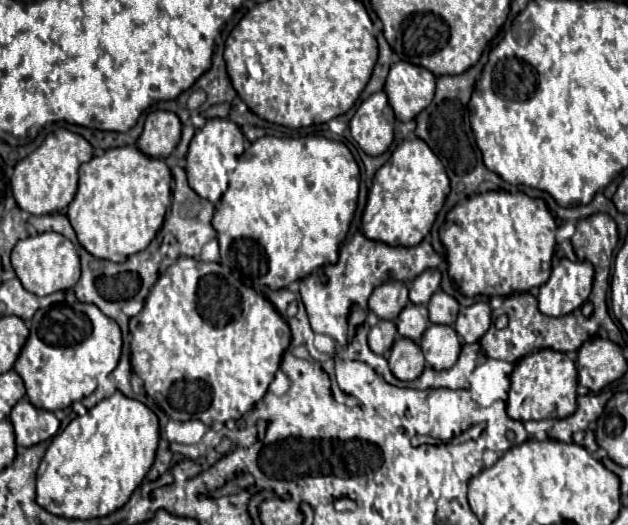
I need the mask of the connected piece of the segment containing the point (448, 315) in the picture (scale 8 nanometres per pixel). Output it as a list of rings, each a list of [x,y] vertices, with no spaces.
[[[438,290],[428,302],[428,312],[430,312],[430,322],[454,326],[458,316],[458,302],[450,294]]]

